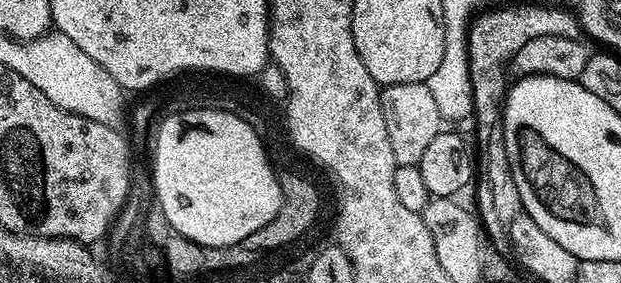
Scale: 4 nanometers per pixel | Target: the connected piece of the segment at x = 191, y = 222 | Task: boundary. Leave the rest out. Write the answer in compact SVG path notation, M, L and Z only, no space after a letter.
M195 109L187 110L186 113L172 114L159 123L158 140L151 146L153 152L153 188L157 191L155 204L162 208L166 214L167 222L170 223L172 231L177 232L181 238L191 240L203 247L227 247L229 245L240 245L248 241L255 230L267 226L275 218L275 214L281 205L281 180L278 173L269 165L269 156L257 137L258 129L249 124L244 115L236 112L224 112L221 109Z

